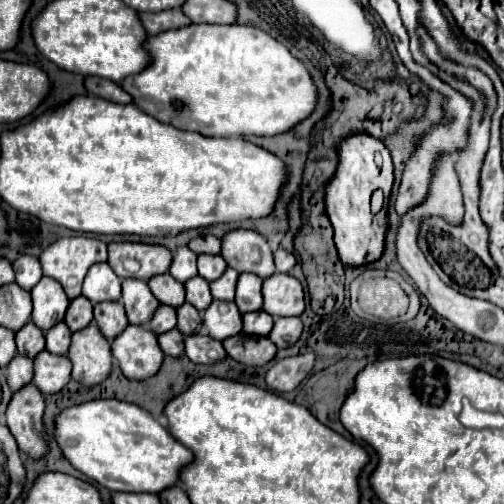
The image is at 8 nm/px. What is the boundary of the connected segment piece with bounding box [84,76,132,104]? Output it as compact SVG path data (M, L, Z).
M86 76L84 86L94 96L100 96L100 98L106 98L106 100L112 100L112 102L120 102L120 104L132 102L130 94L120 90L120 86L116 82L112 82L112 80L98 78L98 76Z

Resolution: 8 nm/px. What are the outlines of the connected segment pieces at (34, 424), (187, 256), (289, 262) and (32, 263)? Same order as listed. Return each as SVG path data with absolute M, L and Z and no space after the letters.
M26 384L14 392L6 408L6 426L18 446L30 458L40 458L46 452L46 434L42 432L44 394L36 386Z
M180 246L174 252L174 260L170 266L170 274L178 280L178 282L186 282L188 278L196 276L196 254L192 254L192 250L188 246Z
M278 248L274 252L274 264L276 264L276 272L290 272L296 264L296 258L292 252L286 252L284 248Z
M24 254L24 256L18 256L12 266L14 266L14 272L16 272L16 282L24 290L32 290L38 284L38 280L42 276L42 266L40 266L38 258Z

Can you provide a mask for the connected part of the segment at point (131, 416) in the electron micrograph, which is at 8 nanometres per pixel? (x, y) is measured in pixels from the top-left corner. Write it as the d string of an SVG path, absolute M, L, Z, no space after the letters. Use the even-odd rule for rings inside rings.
M88 400L82 404L74 404L64 408L54 418L54 440L58 442L64 458L84 476L106 486L114 492L154 492L158 494L164 486L170 486L178 480L178 470L192 460L192 452L176 442L162 424L148 416L140 406L120 402L120 400Z

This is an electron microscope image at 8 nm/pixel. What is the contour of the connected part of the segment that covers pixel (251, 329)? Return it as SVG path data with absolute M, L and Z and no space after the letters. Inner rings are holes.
M264 310L242 314L242 330L244 334L268 334L272 330L272 316Z

